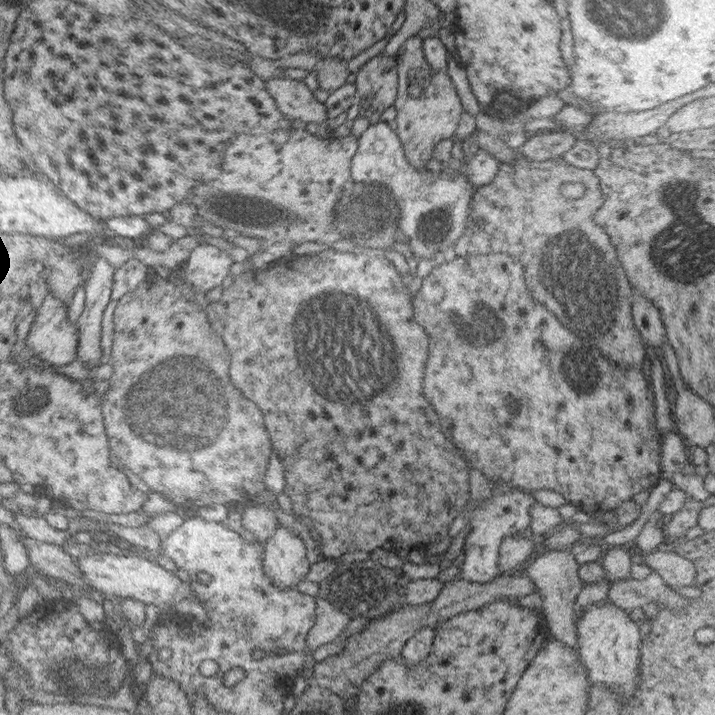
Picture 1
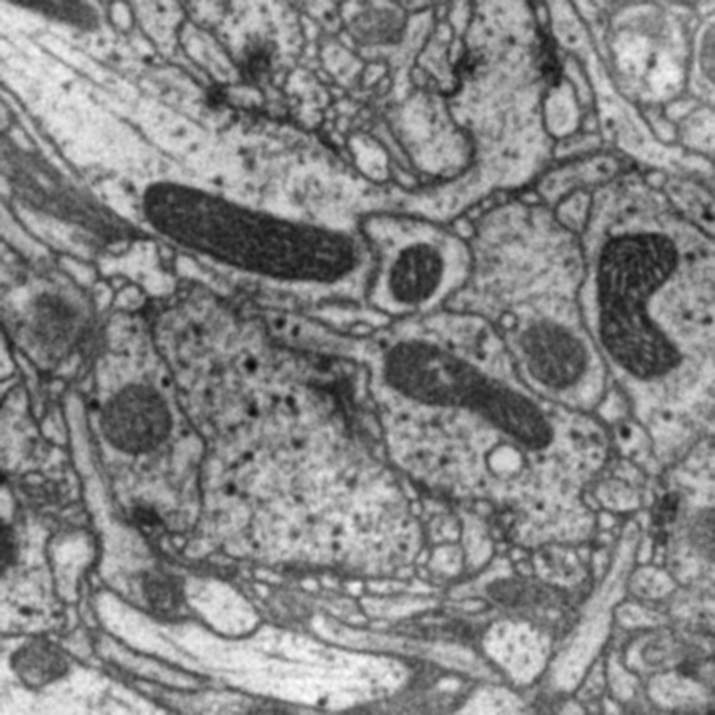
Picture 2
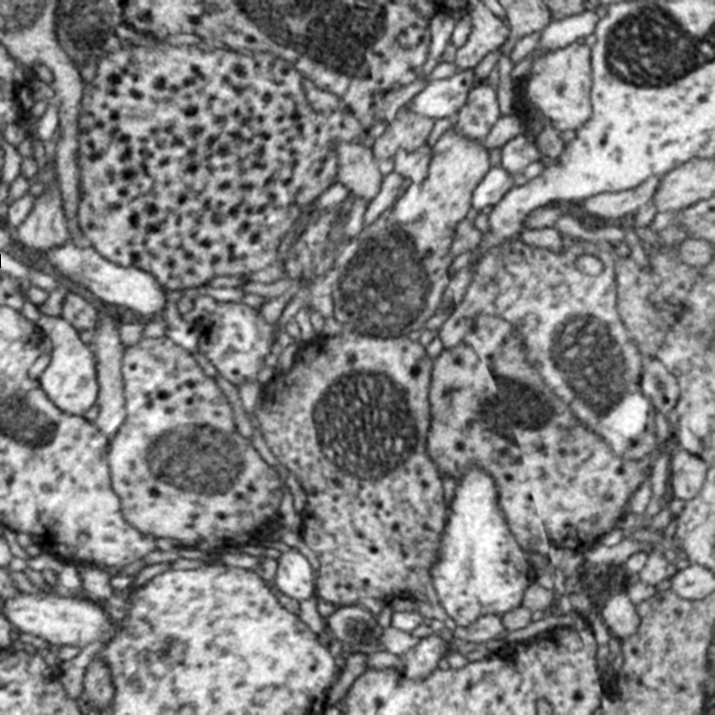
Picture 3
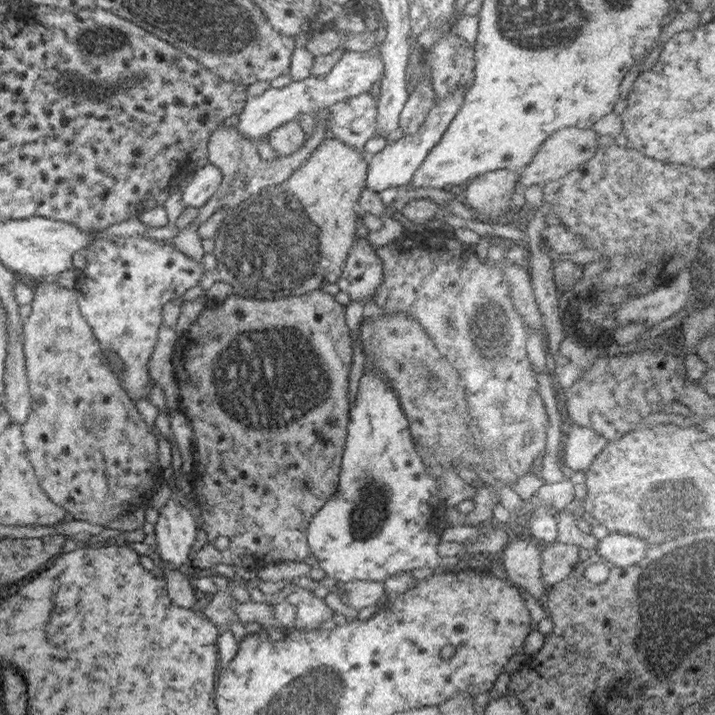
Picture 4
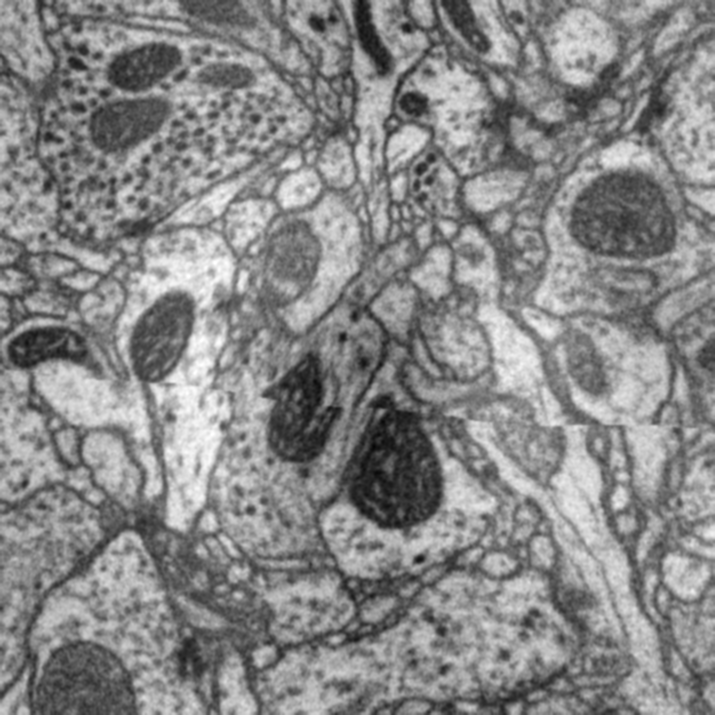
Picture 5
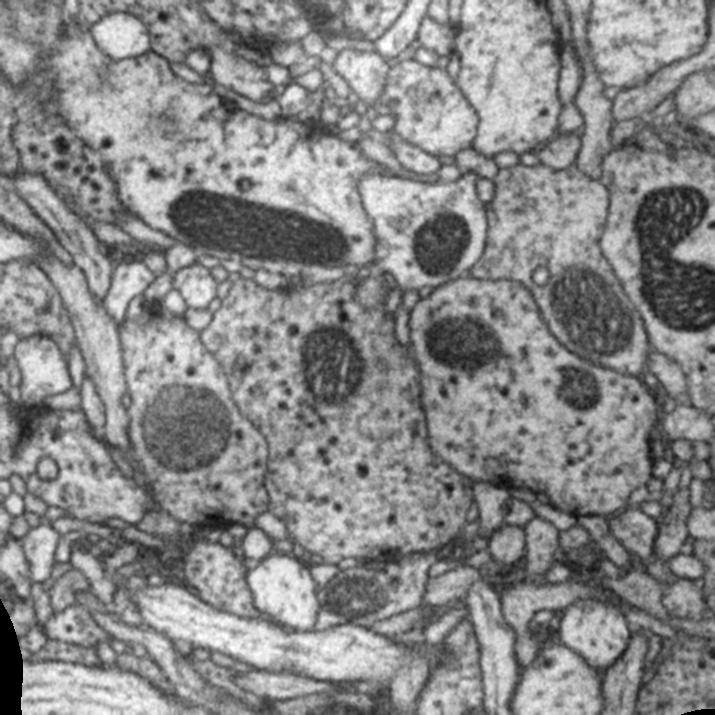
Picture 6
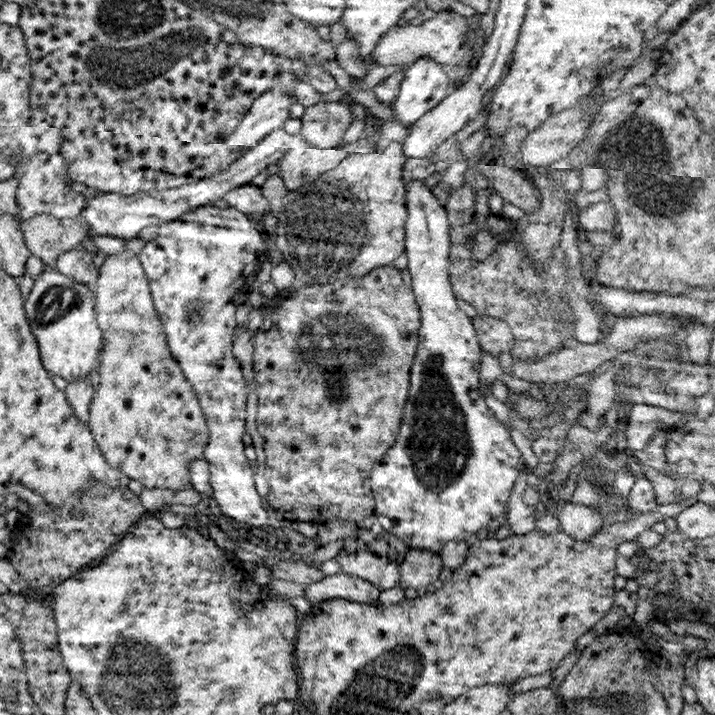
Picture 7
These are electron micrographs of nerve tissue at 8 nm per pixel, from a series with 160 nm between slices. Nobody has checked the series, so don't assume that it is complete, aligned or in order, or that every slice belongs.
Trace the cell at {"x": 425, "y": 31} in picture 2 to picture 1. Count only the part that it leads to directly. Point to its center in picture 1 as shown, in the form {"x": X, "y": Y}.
{"x": 425, "y": 109}

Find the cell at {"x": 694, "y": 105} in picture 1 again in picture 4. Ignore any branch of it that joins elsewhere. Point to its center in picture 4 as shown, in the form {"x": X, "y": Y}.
{"x": 567, "y": 148}

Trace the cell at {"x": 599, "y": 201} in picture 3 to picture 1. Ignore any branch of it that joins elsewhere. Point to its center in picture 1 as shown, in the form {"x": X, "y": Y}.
{"x": 620, "y": 126}

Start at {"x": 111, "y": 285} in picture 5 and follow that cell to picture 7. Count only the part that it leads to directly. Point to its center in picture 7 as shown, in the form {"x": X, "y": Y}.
{"x": 145, "y": 417}

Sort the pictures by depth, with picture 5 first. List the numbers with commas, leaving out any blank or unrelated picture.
5, 7, 4, 3, 1, 6, 2

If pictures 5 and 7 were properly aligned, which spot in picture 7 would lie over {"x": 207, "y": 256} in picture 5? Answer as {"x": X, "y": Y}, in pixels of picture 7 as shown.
{"x": 224, "y": 234}

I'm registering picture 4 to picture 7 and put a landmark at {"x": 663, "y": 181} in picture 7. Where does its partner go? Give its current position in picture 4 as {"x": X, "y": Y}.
{"x": 588, "y": 208}

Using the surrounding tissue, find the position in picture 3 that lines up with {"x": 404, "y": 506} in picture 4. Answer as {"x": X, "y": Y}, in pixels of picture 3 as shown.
{"x": 499, "y": 549}

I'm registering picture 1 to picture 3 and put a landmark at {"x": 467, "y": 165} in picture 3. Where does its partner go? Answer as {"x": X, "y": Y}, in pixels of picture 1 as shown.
{"x": 430, "y": 117}

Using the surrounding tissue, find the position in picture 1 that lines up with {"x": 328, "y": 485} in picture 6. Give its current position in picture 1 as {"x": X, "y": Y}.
{"x": 343, "y": 476}

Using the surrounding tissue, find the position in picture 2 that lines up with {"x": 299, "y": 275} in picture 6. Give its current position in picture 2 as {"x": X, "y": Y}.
{"x": 262, "y": 277}

